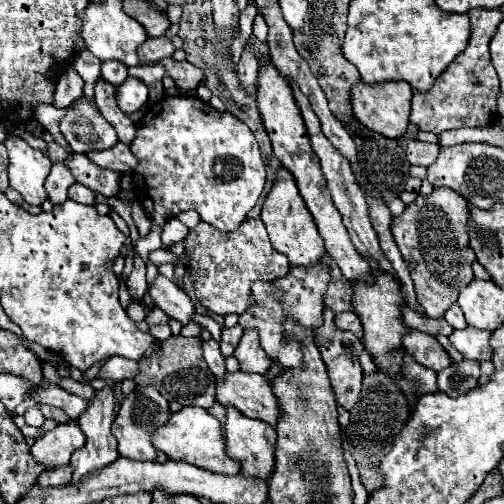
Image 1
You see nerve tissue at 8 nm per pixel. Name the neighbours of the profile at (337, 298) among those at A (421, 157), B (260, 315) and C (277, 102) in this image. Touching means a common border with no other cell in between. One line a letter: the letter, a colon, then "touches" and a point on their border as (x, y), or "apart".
A: apart
B: touches (328, 283)
C: touches (338, 267)

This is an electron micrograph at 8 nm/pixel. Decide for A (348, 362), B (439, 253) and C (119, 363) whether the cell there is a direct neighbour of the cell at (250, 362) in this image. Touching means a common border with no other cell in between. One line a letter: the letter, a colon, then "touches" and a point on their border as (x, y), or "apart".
A: apart
B: apart
C: apart

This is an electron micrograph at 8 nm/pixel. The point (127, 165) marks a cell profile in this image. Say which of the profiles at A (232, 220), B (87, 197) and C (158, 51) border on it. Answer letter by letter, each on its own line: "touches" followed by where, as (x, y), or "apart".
A: touches (135, 158)
B: apart
C: apart

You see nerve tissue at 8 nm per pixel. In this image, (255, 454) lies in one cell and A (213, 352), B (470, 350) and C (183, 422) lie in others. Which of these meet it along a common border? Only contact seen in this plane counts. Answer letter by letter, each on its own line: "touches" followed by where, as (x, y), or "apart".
A: apart
B: apart
C: touches (231, 457)

